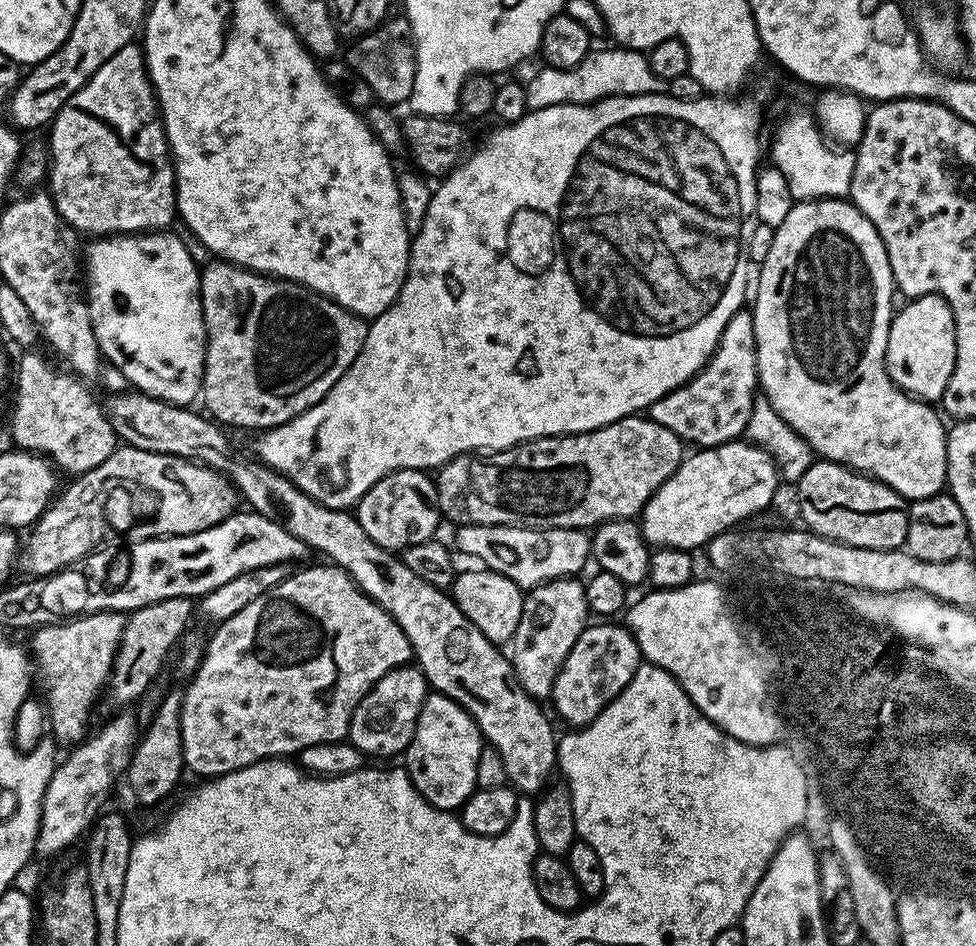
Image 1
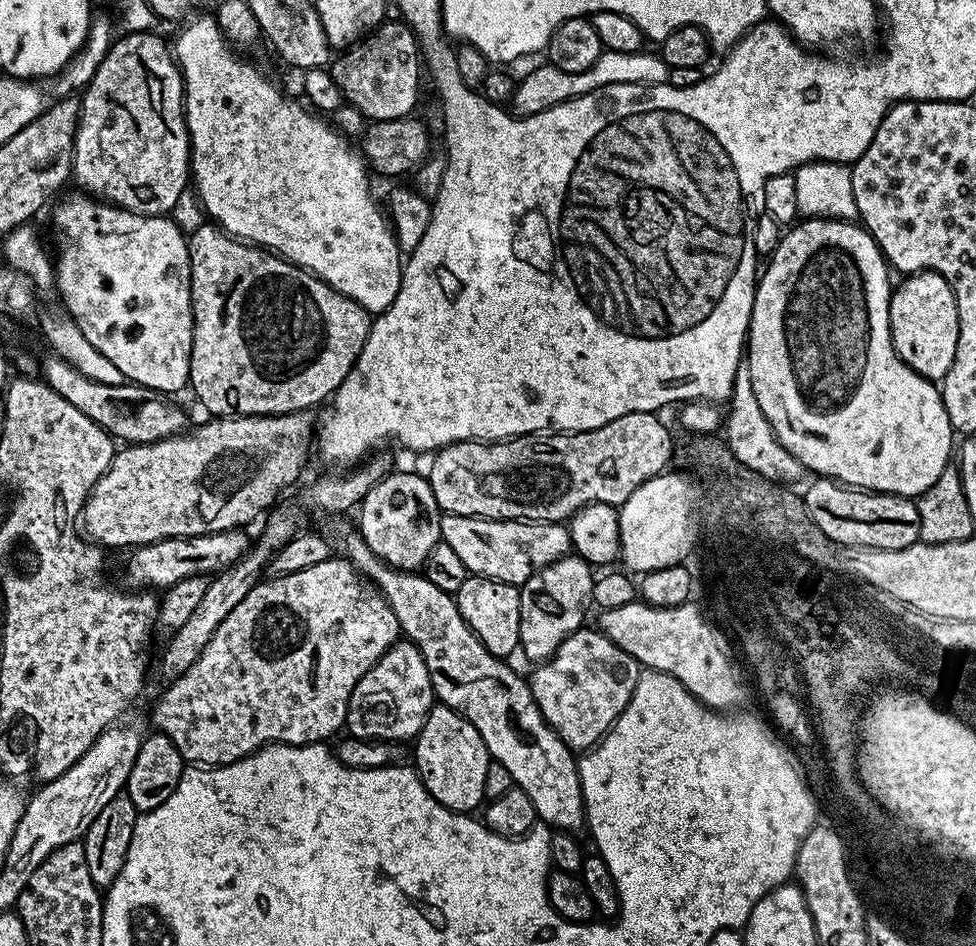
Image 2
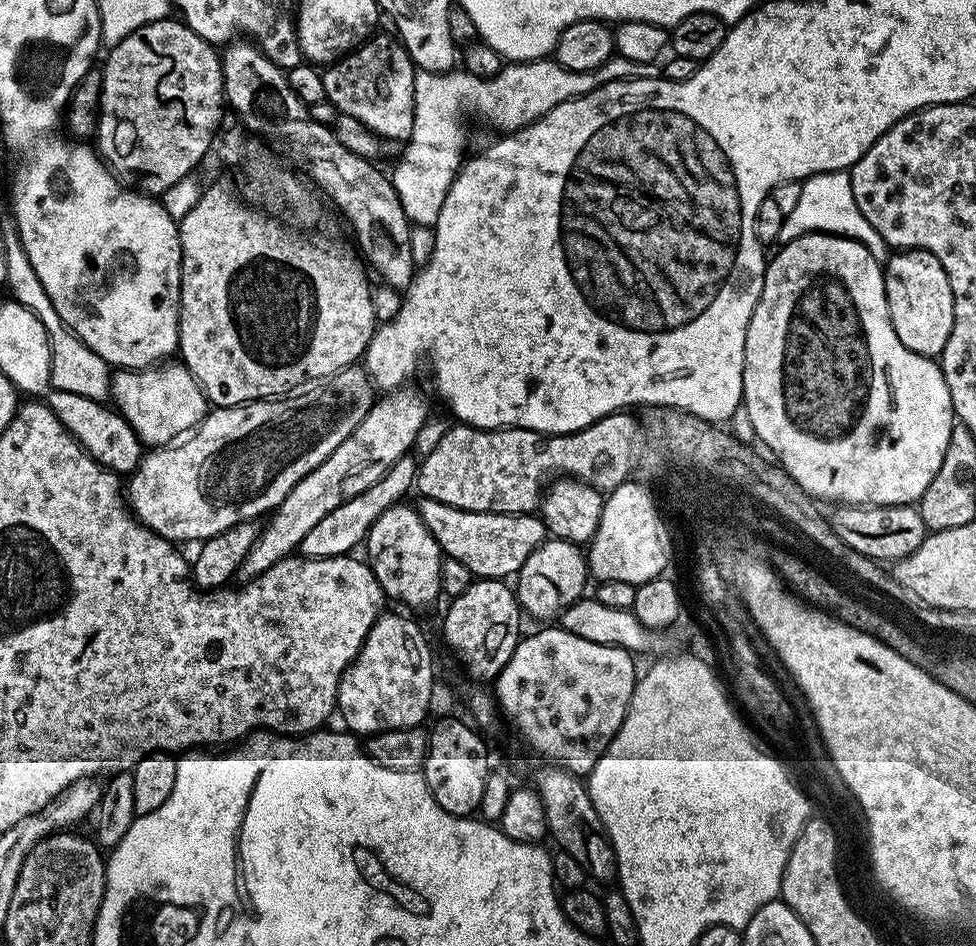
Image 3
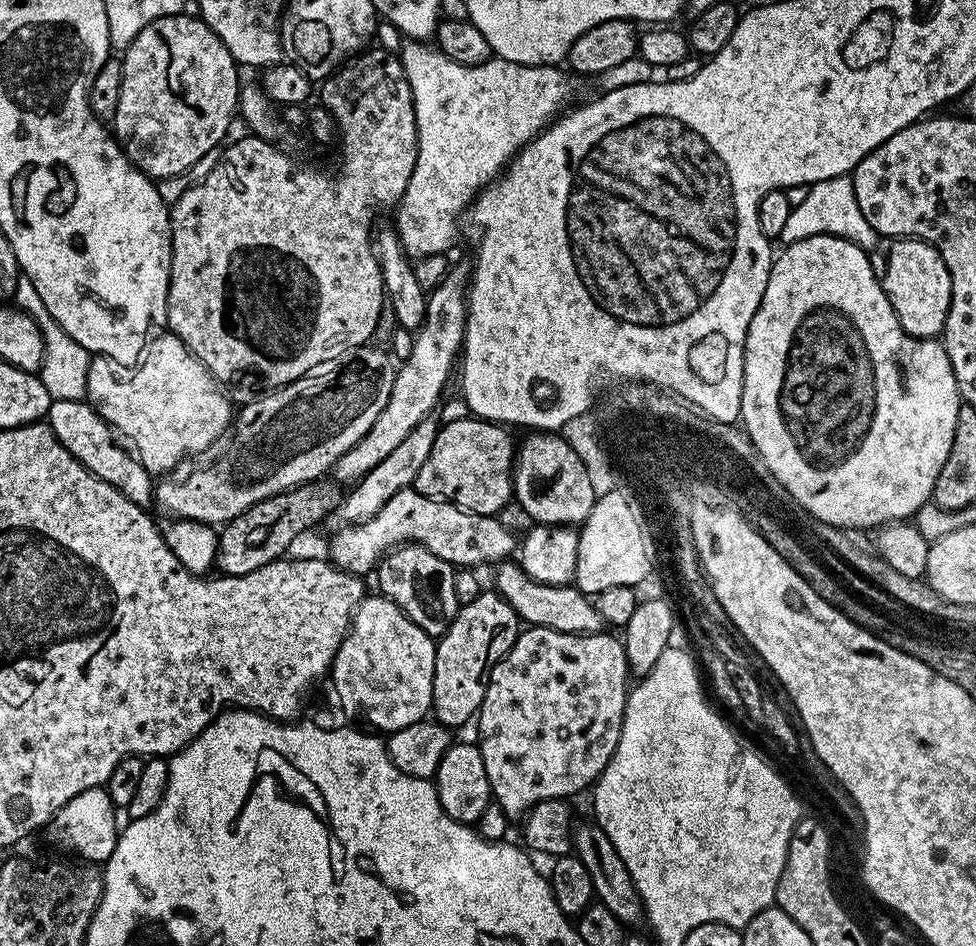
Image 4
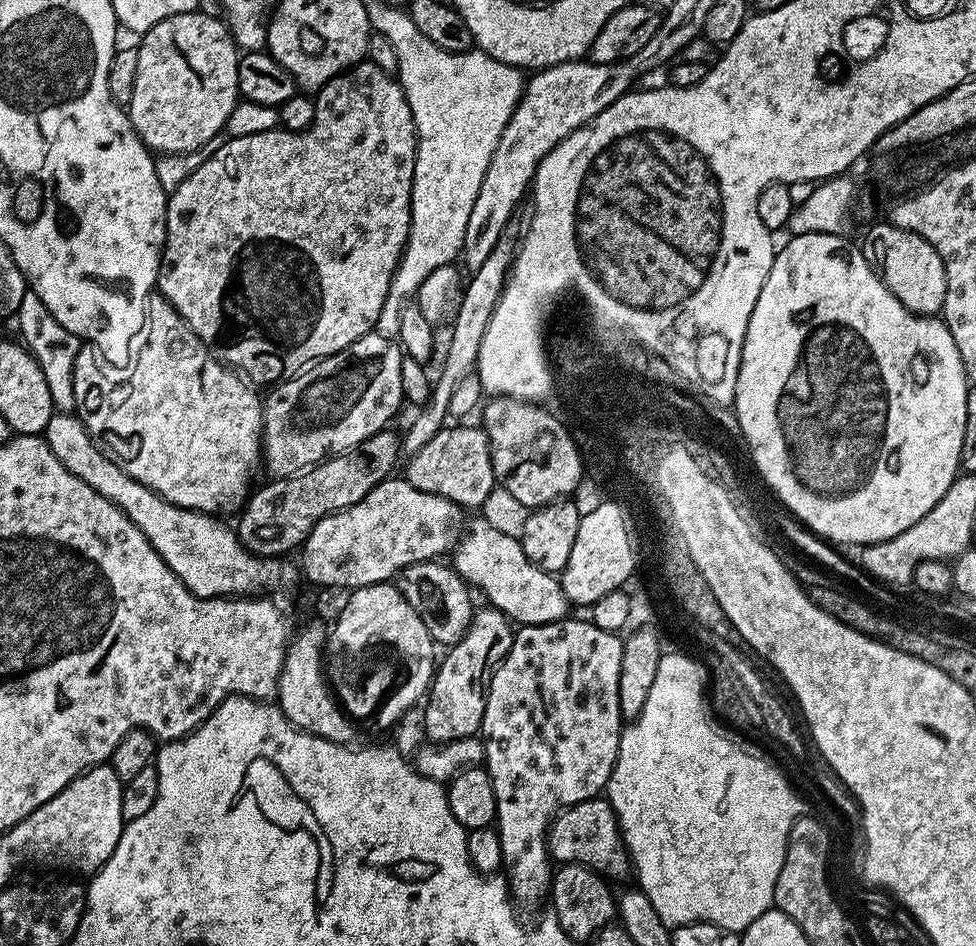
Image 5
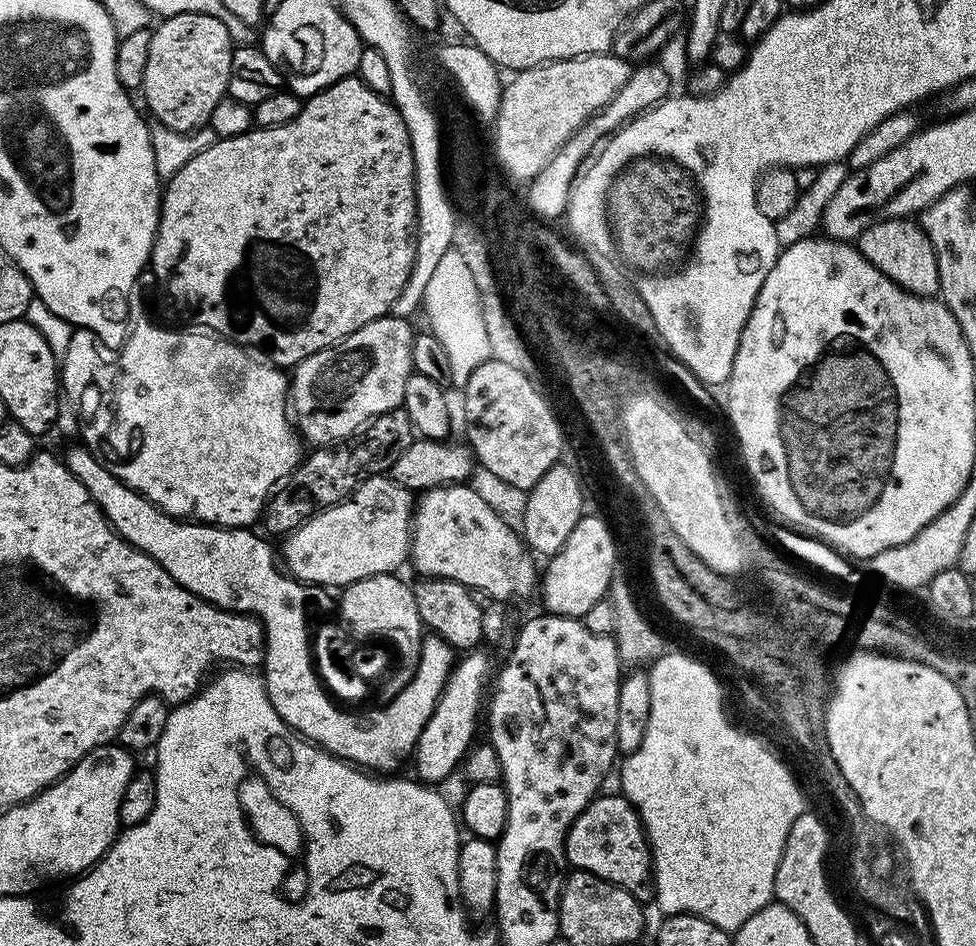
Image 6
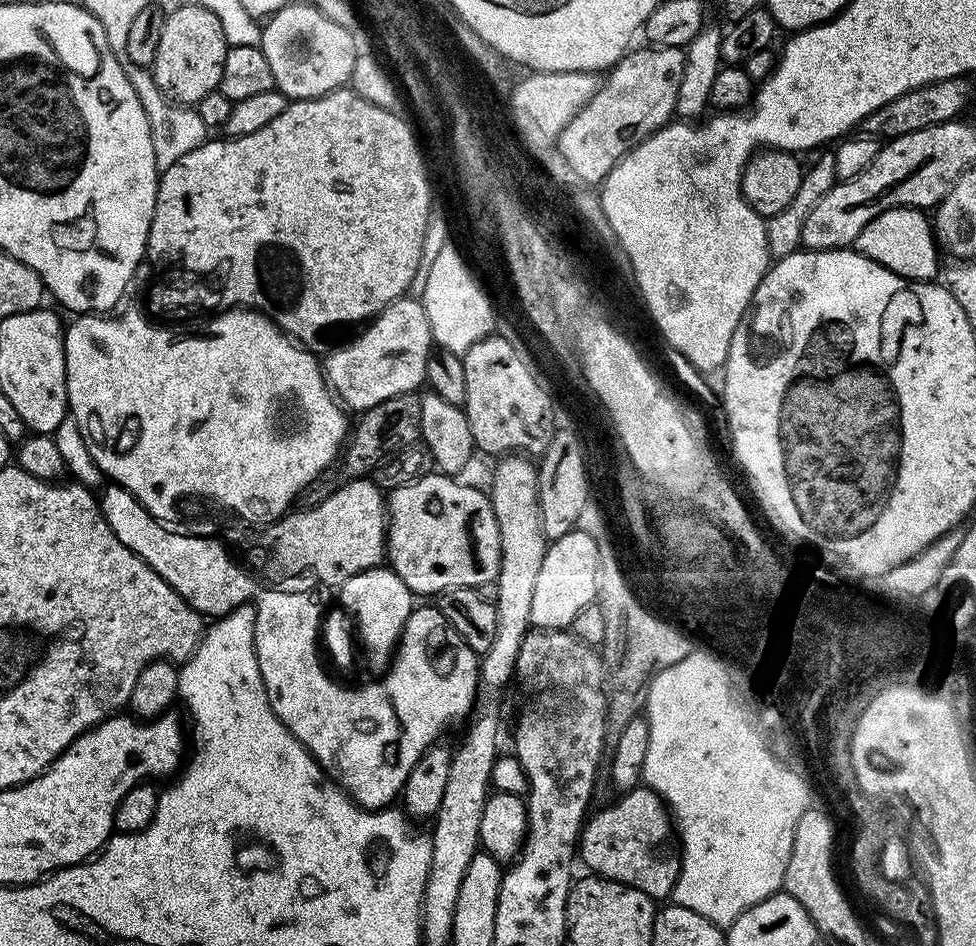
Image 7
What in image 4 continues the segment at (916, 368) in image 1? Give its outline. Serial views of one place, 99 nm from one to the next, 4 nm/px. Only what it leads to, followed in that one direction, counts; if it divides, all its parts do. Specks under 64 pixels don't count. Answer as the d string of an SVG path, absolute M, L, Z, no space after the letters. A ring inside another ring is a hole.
M892 238L887 241L888 249L884 252L884 272L879 273L878 279L902 330L915 336L917 340L930 340L939 337L946 326L946 318L950 310L952 297L952 279L932 245L925 240L911 238Z

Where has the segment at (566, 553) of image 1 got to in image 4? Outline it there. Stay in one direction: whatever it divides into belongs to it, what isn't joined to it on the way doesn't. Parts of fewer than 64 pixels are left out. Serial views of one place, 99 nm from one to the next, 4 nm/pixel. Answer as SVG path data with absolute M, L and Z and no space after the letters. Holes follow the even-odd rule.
M403 488L370 518L361 524L352 524L331 533L327 559L343 572L371 573L376 565L397 546L420 544L430 554L438 554L454 566L476 566L504 562L517 551L518 540L514 532L502 524L496 516L479 516L449 504L447 500L435 500L418 494L415 488Z

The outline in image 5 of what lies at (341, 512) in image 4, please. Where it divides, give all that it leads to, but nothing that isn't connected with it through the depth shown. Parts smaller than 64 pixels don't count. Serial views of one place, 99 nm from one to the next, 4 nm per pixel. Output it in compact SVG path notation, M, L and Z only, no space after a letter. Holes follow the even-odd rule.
M497 250L482 262L480 269L471 273L470 279L463 287L462 295L458 300L458 307L455 309L456 321L452 324L452 337L448 340L448 353L444 356L444 365L440 368L440 377L434 380L431 385L431 396L422 410L412 420L412 425L405 432L402 432L402 452L405 457L414 455L434 434L438 434L440 429L445 427L449 419L448 407L450 406L450 396L469 373L475 369L478 350L482 346L482 338L486 334L486 326L494 314L494 306L500 297L500 291L504 289L504 282L508 279L508 273L514 259L513 253ZM460 304L460 309L459 308ZM424 411L424 412L422 412Z

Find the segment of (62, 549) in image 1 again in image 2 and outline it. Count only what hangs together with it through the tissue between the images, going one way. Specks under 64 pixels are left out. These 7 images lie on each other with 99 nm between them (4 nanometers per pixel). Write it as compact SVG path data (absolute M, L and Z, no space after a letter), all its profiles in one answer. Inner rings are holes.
M305 410L303 412L287 412L281 416L221 416L209 419L207 421L209 424L204 424L201 428L194 429L193 432L188 430L181 435L171 436L168 440L159 440L153 444L134 444L121 447L113 456L112 464L106 470L106 474L100 477L100 481L93 486L91 494L84 501L83 531L87 533L93 543L108 549L124 548L127 544L143 546L154 544L158 540L170 540L182 536L207 536L210 532L230 532L243 529L245 527L243 524L250 523L259 512L261 514L267 513L277 503L276 495L283 488L290 487L299 478L300 471L303 470L304 463L308 460L308 447L311 449L314 444L312 415L311 411Z

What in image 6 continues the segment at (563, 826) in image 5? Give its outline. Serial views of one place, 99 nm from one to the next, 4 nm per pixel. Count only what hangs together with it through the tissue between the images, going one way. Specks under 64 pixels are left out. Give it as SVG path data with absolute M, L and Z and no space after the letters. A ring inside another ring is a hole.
M623 794L604 795L597 795L588 803L586 810L582 810L570 826L566 838L568 863L573 869L594 874L628 892L651 897L654 892L652 847L644 834L644 823L640 821L636 807Z

